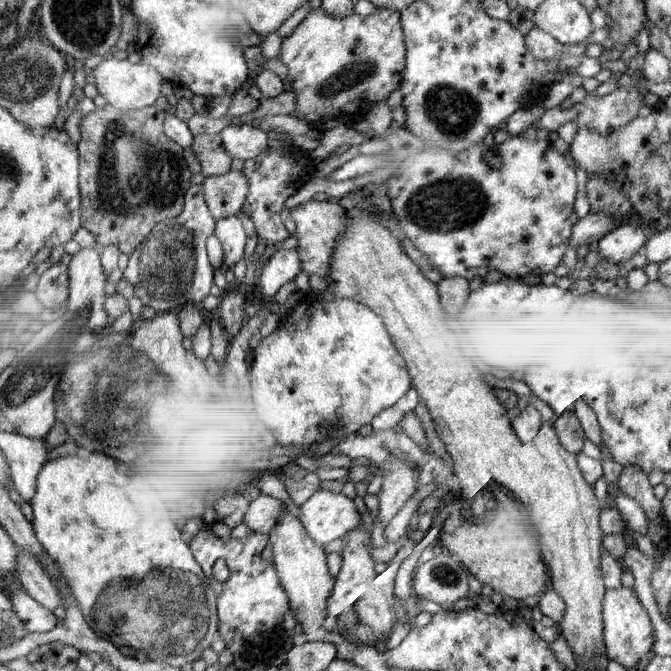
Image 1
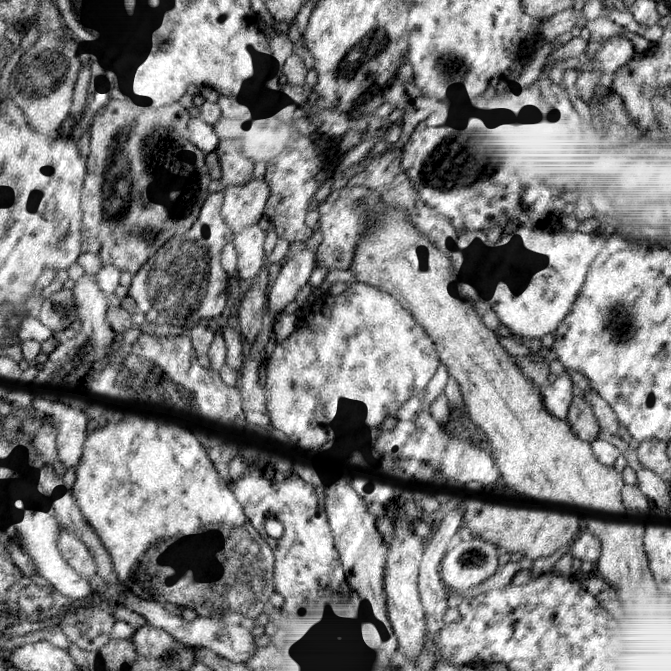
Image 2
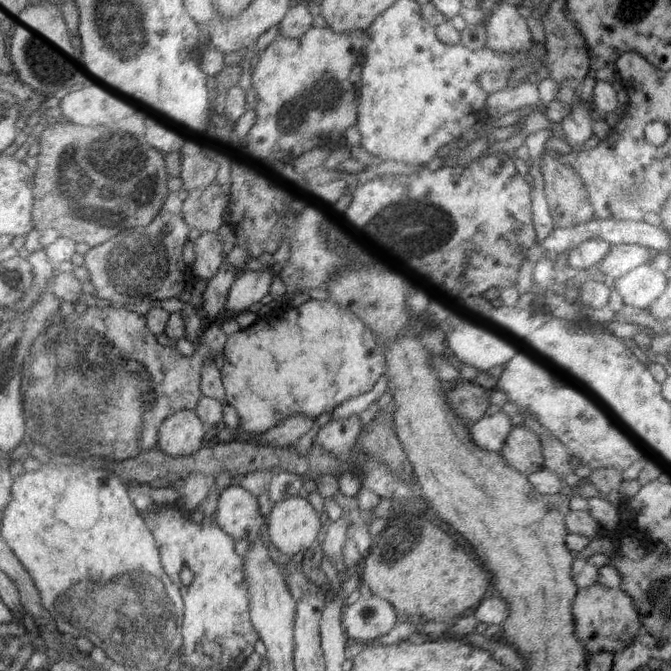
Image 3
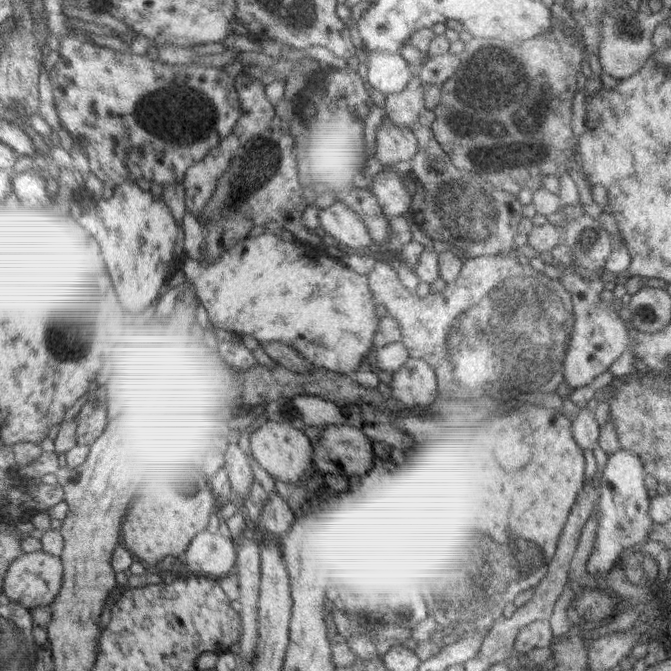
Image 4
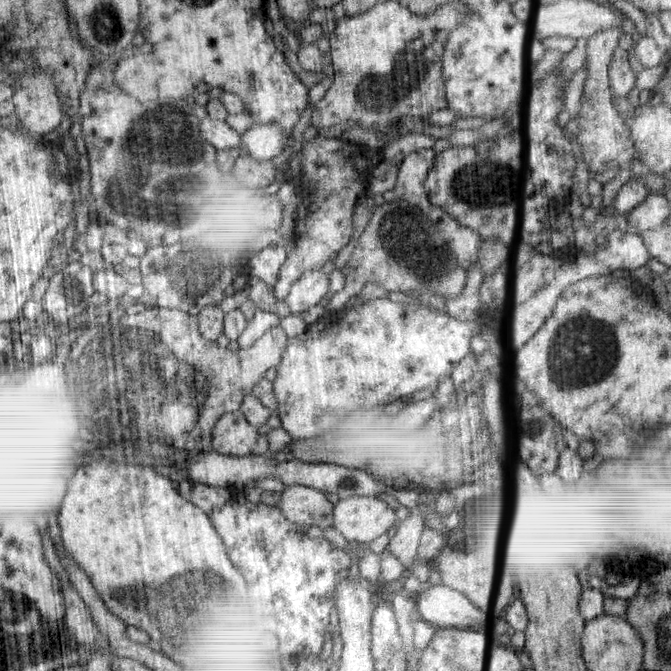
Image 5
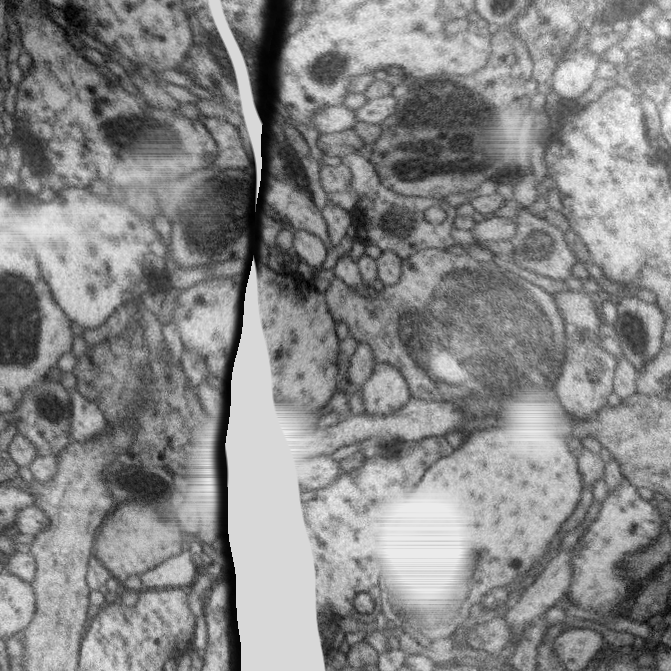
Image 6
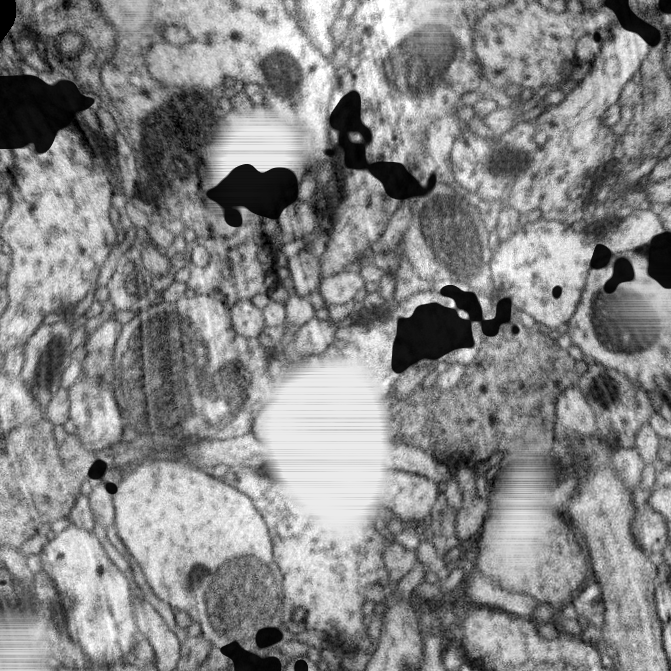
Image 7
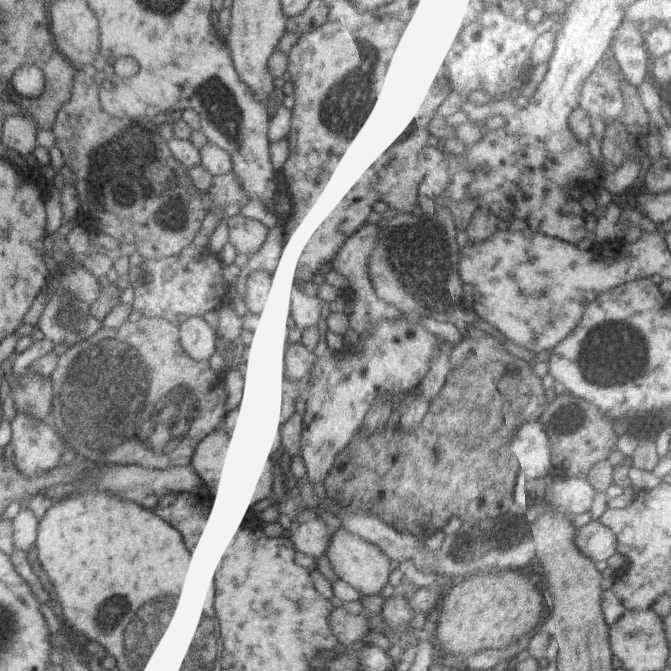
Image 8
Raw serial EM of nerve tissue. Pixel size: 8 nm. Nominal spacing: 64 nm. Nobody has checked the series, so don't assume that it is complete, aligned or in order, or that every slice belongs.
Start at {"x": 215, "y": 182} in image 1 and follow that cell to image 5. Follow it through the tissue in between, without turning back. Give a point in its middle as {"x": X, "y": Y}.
{"x": 267, "y": 212}

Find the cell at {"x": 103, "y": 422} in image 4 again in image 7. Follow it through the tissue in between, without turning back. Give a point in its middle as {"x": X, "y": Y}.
{"x": 619, "y": 402}

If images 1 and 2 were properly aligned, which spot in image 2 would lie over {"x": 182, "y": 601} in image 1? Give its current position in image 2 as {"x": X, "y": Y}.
{"x": 233, "y": 553}

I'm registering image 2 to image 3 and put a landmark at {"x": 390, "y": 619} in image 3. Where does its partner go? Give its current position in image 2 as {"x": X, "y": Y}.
{"x": 493, "y": 562}

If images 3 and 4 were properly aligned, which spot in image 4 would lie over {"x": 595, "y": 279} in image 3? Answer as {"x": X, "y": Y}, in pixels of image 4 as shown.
{"x": 20, "y": 170}

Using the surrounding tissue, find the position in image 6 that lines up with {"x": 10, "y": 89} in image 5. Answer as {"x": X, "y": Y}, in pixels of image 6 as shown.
{"x": 604, "y": 49}

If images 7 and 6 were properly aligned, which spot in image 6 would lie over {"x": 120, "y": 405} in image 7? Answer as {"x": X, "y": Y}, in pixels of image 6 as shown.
{"x": 558, "y": 378}

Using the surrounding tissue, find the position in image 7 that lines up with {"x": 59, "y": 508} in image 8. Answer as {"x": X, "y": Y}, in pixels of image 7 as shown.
{"x": 129, "y": 487}

